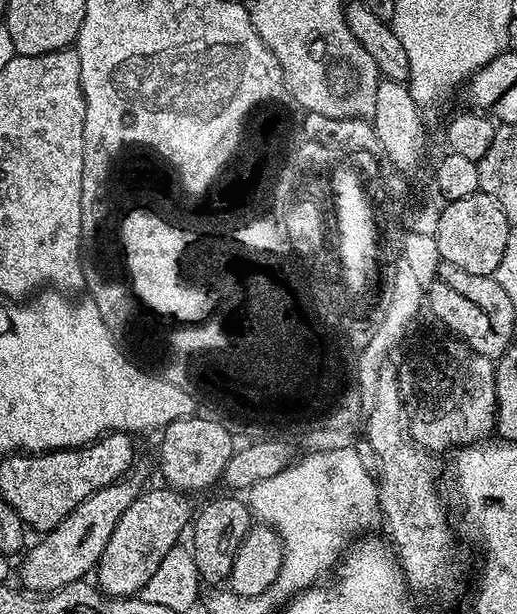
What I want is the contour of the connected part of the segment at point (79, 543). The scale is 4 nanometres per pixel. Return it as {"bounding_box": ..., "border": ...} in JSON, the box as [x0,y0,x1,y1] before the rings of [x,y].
{"bounding_box":[16,477,140,595],"border":[[[123,477],[117,483],[92,493],[92,497],[80,501],[80,505],[76,505],[76,509],[72,509],[72,513],[68,513],[68,517],[64,517],[60,525],[45,532],[39,538],[42,540],[21,556],[22,568],[19,571],[17,568],[16,575],[19,575],[19,584],[25,590],[41,595],[50,594],[64,585],[86,579],[89,571],[91,574],[97,568],[104,553],[104,545],[108,545],[112,529],[116,529],[116,521],[124,517],[124,509],[128,509],[128,505],[132,505],[132,501],[136,501],[140,493],[137,481],[130,478]]]}

